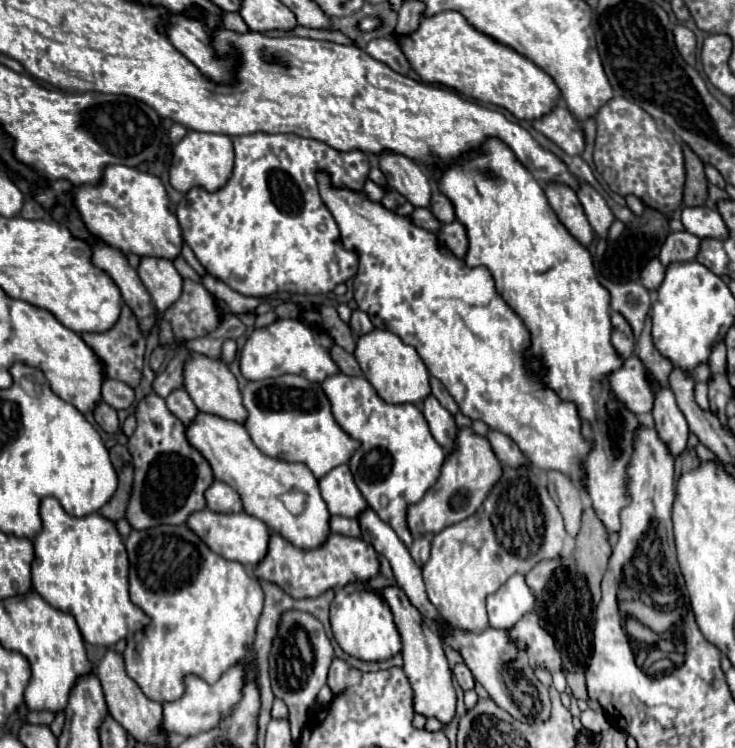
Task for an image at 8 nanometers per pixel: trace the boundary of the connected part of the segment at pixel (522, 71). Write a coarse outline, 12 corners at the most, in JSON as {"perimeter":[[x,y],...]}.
{"perimeter":[[458,11],[396,41],[422,81],[548,115],[560,89]]}

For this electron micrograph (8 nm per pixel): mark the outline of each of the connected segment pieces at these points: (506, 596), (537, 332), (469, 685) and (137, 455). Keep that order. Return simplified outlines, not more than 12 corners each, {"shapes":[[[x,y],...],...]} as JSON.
{"shapes":[[[524,575],[486,599],[494,629],[510,629],[534,609]],[[504,141],[438,181],[594,445],[608,531],[638,417],[608,387],[610,295]],[[464,663],[452,669],[458,685],[474,689],[474,677]],[[150,393],[128,437],[132,529],[182,525],[214,481]]]}

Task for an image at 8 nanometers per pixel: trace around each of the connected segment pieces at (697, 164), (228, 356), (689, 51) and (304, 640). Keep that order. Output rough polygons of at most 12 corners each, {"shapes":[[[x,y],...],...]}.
{"shapes":[[[682,143],[684,205],[706,201],[706,175],[700,157]],[[233,339],[222,345],[223,361],[231,363],[238,353]],[[684,25],[674,27],[674,43],[682,59],[694,65],[694,33]],[[286,611],[270,679],[302,731],[332,663],[322,623]]]}

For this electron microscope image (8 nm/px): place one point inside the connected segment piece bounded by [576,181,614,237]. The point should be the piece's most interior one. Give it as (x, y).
(599, 216)

